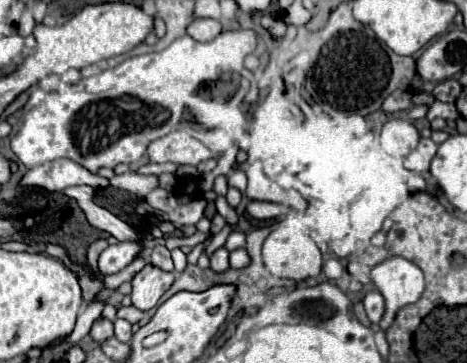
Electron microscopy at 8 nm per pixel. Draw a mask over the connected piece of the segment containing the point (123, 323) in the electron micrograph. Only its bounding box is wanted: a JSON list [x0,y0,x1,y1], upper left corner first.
[115,320,133,342]

